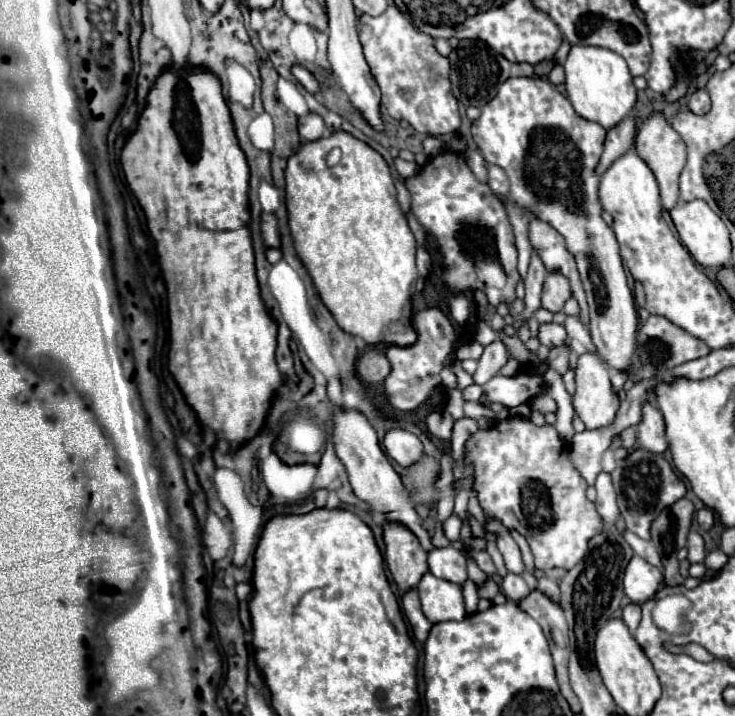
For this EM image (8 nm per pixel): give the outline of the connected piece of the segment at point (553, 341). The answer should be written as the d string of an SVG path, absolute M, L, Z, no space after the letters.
M547 323L539 327L539 343L547 347L559 347L567 343L567 331L563 325L557 323Z

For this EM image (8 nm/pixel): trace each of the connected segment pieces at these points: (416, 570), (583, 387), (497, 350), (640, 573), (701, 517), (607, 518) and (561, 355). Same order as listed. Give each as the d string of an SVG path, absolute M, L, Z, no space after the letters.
M395 521L383 523L383 541L385 541L385 561L389 571L399 587L407 591L417 587L423 573L427 573L427 551L419 545L415 533L405 525Z
M583 353L575 367L577 391L573 395L575 413L587 429L607 427L615 421L619 395L613 391L607 367L595 353Z
M493 341L491 345L485 347L483 351L483 357L479 359L479 369L475 371L475 383L479 385L485 385L493 375L499 373L499 369L507 363L509 359L509 353L507 353L507 347L503 345L503 341Z
M635 555L629 561L627 569L625 569L625 579L623 579L623 583L625 583L625 595L633 603L641 605L641 603L649 601L651 597L655 597L661 581L663 581L661 571L657 567L649 565L645 559Z
M707 507L699 509L699 511L697 511L697 523L699 523L699 527L701 527L703 531L709 531L709 529L713 527L713 523L715 523L715 515L713 515L713 511L707 509Z
M601 473L597 477L595 489L597 489L597 501L595 501L597 513L603 519L605 529L615 529L619 521L619 507L615 503L615 489L613 489L611 477L607 473Z
M559 347L559 349L551 349L547 363L559 373L563 375L569 369L569 347Z

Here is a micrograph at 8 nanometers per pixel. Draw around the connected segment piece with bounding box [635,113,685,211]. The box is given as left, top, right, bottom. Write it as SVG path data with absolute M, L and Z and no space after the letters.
M653 115L649 117L637 131L635 137L635 147L637 153L643 161L647 161L647 165L651 167L651 171L657 177L659 189L661 189L661 203L667 211L671 211L677 201L679 201L679 175L685 167L685 143L679 137L679 133L675 133L675 129L671 129L671 125L663 119L663 115Z

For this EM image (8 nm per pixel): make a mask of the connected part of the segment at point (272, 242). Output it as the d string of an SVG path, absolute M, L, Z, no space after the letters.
M273 213L261 215L261 235L267 247L279 247L279 231L277 231L277 219Z

